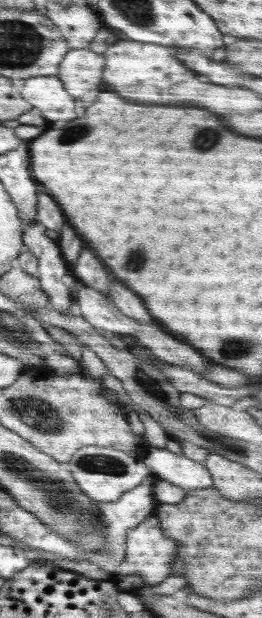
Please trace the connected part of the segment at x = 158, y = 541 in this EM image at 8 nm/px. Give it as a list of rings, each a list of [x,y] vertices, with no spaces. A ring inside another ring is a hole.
[[[155,515],[148,516],[141,524],[137,524],[135,530],[129,530],[126,546],[125,560],[113,577],[116,581],[129,574],[127,570],[123,570],[125,564],[145,576],[147,586],[155,586],[169,576],[171,564],[177,556],[177,546],[163,536]]]

